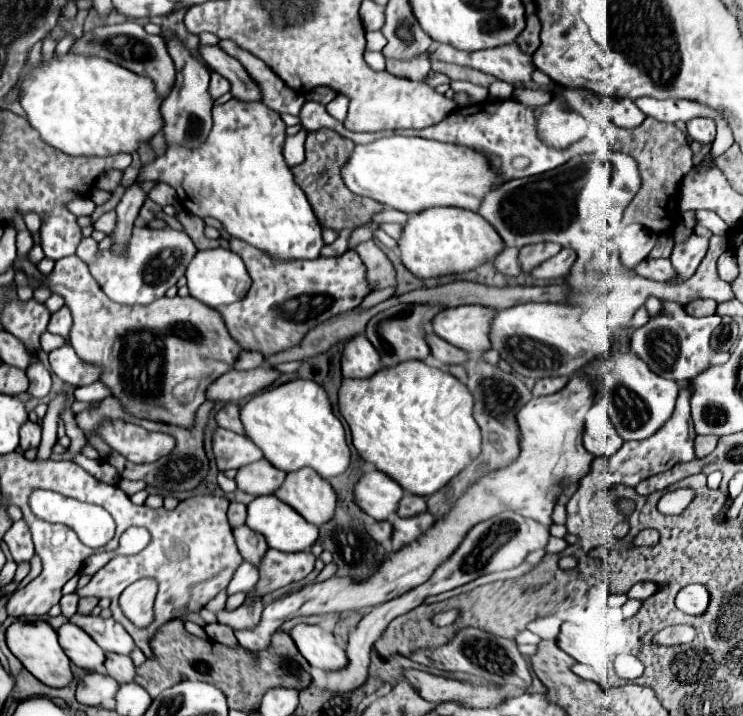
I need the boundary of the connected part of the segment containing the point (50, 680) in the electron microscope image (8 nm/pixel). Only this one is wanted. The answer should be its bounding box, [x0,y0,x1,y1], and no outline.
[6,621,72,687]

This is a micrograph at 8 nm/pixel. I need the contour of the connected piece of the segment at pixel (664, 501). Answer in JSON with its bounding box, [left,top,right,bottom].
[658,489,694,515]

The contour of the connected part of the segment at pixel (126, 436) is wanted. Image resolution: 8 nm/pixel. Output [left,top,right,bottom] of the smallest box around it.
[98,419,176,464]

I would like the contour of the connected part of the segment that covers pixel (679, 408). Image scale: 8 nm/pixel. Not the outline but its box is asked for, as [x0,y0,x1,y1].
[566,383,694,535]

